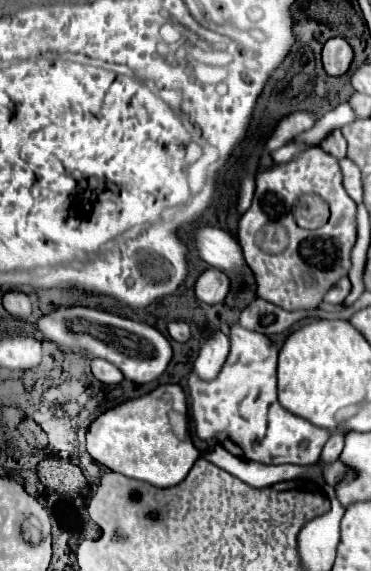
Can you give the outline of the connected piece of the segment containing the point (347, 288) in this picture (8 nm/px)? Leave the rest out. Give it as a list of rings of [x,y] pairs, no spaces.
[[[341,278],[327,294],[325,294],[325,302],[329,302],[329,304],[341,304],[345,298],[347,298],[347,294],[351,292],[351,282],[349,282],[349,278]]]

